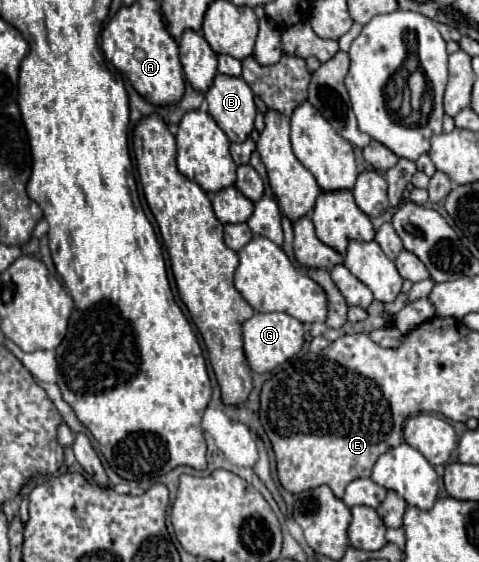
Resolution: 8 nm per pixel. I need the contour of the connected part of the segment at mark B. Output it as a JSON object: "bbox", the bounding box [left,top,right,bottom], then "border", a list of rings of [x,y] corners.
{"bbox":[206,75,256,143],"border":[[[216,75],[214,85],[206,91],[208,113],[232,143],[242,143],[254,131],[256,105],[252,89],[242,77]]]}

